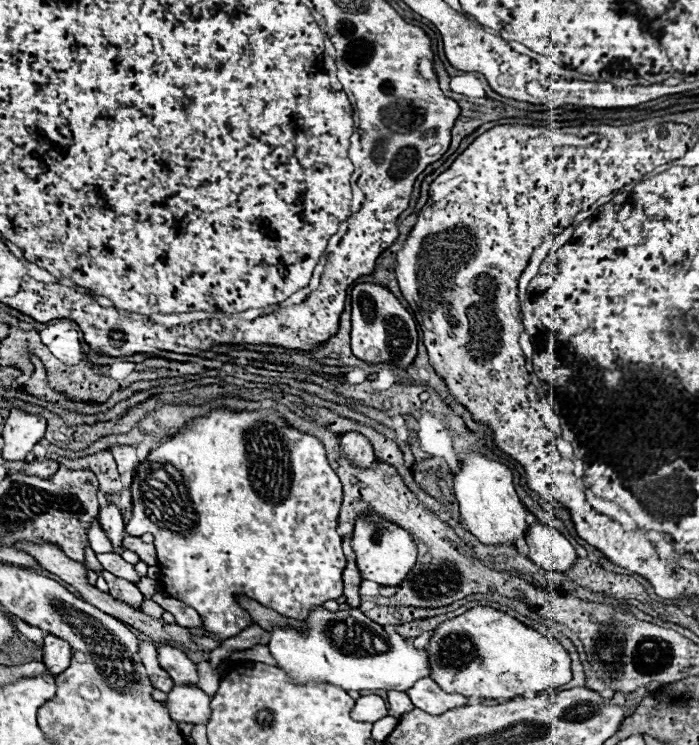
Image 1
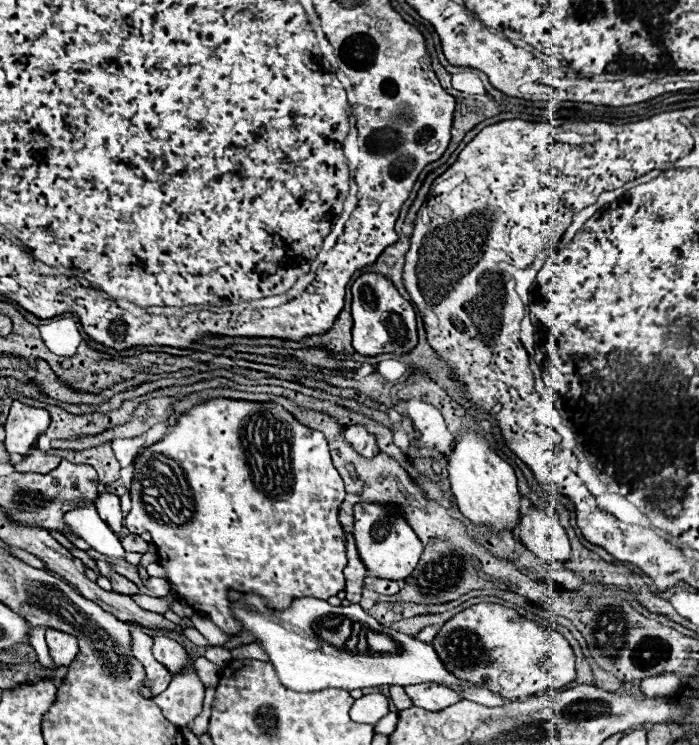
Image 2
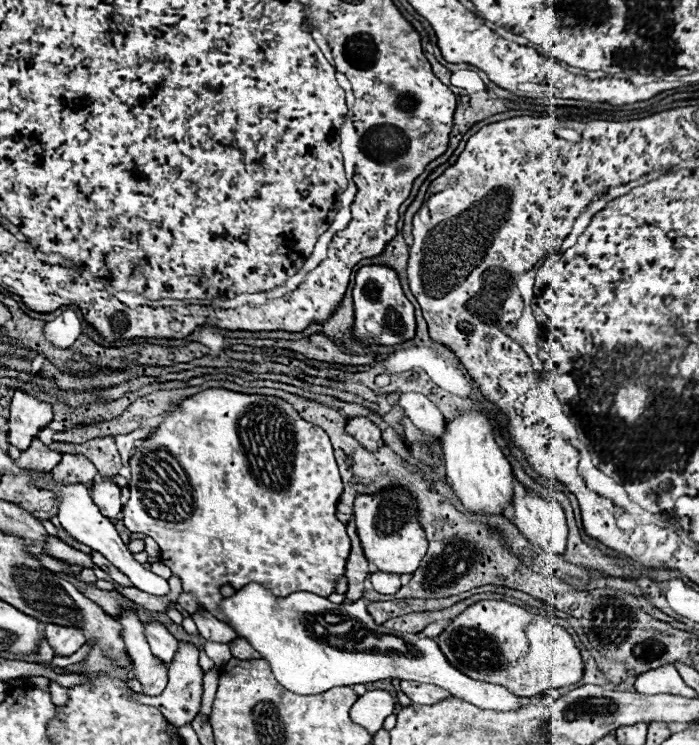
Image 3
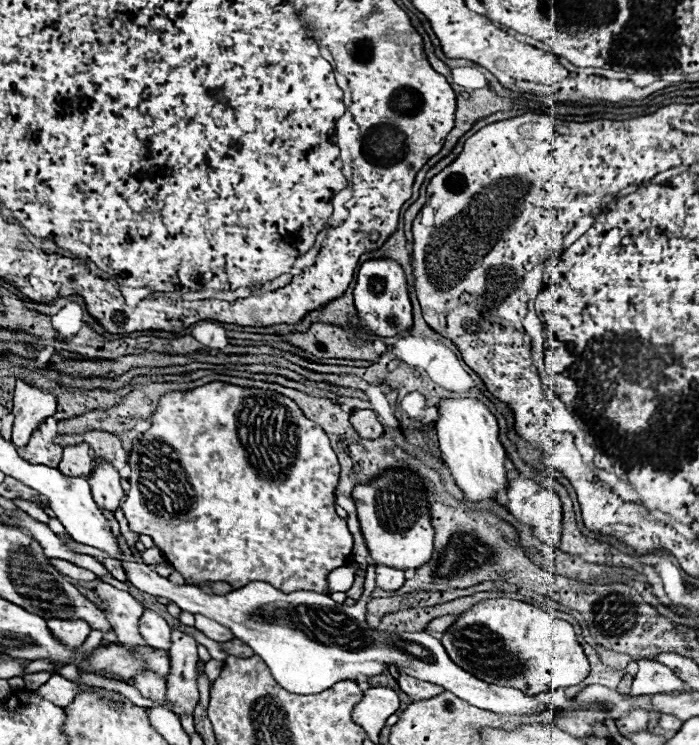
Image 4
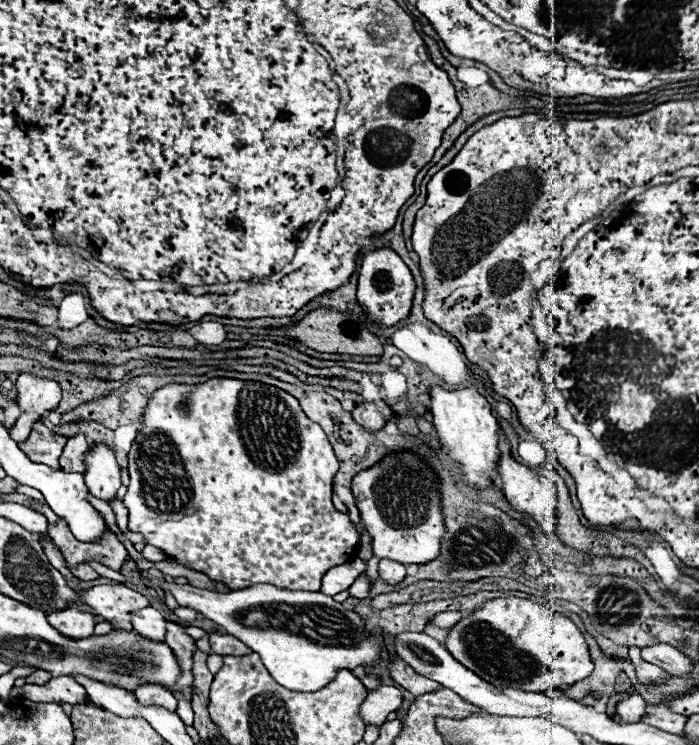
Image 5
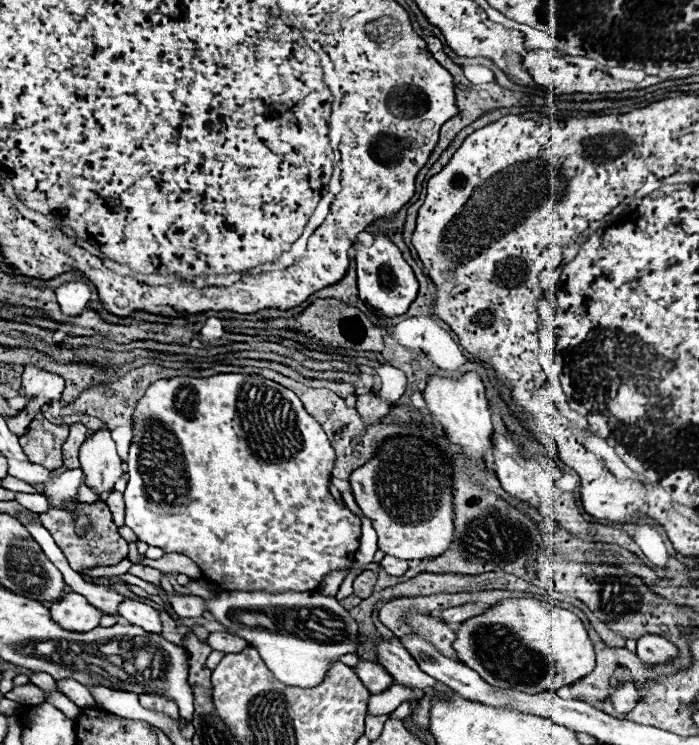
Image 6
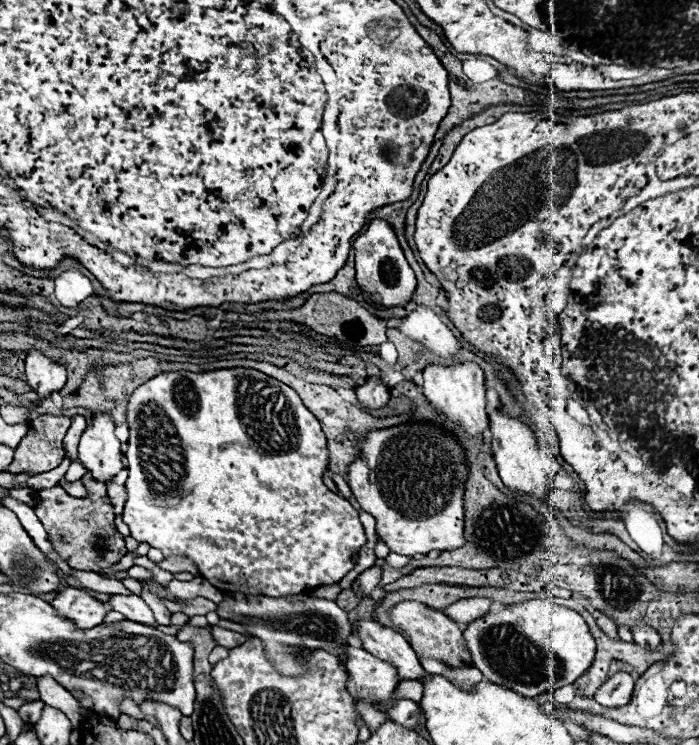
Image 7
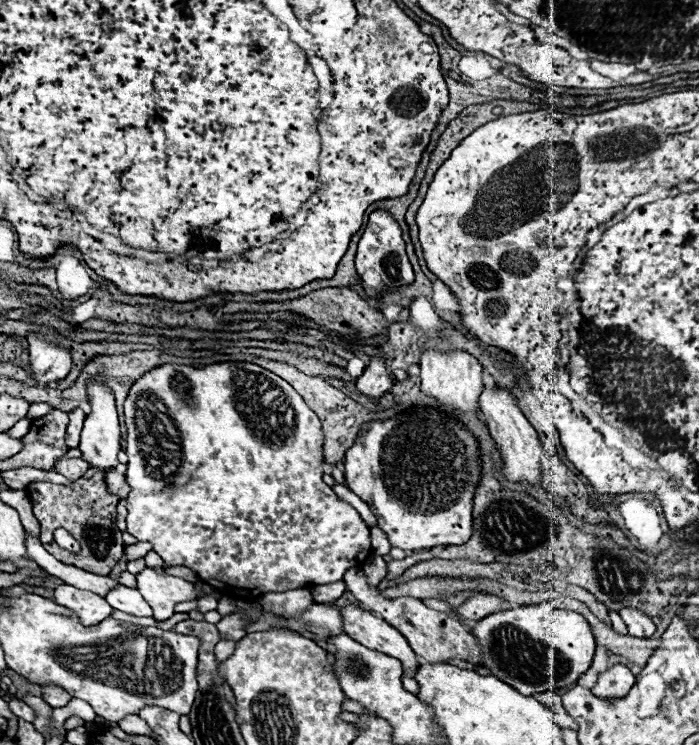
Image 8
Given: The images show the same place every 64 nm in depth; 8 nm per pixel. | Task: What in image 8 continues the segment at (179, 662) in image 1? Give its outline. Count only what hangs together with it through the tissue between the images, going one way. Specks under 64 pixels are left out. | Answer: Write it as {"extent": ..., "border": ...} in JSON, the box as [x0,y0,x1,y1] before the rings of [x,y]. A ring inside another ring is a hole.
{"extent":[104,584,152,616],"border":[[[116,584],[104,598],[114,610],[134,614],[134,616],[152,616],[152,608],[146,604],[146,600],[140,596],[136,588]]]}

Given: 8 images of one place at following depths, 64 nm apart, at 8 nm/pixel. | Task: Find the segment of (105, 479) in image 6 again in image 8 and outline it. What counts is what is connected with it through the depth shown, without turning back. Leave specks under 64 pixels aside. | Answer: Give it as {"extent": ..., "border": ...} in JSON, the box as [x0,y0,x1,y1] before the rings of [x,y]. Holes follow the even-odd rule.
{"extent":[80,376,120,470],"border":[[[94,376],[92,380],[86,382],[86,392],[88,392],[88,402],[90,402],[90,414],[84,420],[82,428],[82,440],[80,440],[80,450],[82,458],[90,462],[90,466],[100,468],[100,470],[110,470],[118,464],[118,450],[120,450],[120,424],[118,424],[118,414],[116,414],[116,404],[112,390],[106,386],[106,380],[102,376]]]}

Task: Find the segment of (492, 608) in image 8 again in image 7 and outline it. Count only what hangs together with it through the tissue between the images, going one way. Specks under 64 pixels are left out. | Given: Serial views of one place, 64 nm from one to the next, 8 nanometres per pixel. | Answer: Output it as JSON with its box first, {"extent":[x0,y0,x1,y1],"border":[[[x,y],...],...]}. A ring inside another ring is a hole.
{"extent":[444,598,494,624],"border":[[[464,598],[464,600],[458,600],[456,604],[450,604],[444,610],[444,614],[456,620],[458,624],[470,624],[472,620],[488,614],[492,610],[492,604],[494,600],[490,598]]]}

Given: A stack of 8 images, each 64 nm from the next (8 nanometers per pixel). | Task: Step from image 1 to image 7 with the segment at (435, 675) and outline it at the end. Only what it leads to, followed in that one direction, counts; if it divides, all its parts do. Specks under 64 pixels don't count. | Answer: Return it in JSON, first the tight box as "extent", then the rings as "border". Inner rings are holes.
{"extent":[464,600,594,698],"border":[[[528,600],[520,604],[510,604],[508,608],[500,612],[490,612],[474,622],[468,624],[464,630],[464,640],[468,642],[468,650],[472,654],[474,666],[484,674],[486,680],[506,686],[526,698],[534,698],[544,692],[554,692],[556,688],[574,684],[580,674],[584,674],[592,662],[594,662],[594,638],[588,630],[588,624],[584,618],[560,604],[554,604],[552,600]]]}

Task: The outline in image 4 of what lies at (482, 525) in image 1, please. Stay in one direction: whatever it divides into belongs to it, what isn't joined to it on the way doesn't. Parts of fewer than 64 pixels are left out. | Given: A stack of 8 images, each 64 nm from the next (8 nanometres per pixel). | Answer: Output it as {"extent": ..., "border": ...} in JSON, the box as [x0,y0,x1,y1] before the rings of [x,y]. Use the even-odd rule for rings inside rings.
{"extent":[436,398,506,500],"border":[[[442,398],[438,404],[436,432],[444,462],[452,470],[456,484],[462,488],[468,500],[498,498],[506,488],[504,448],[498,440],[498,422],[494,414],[476,398]]]}

